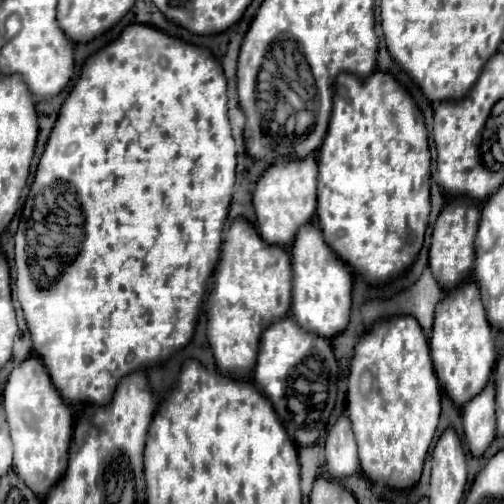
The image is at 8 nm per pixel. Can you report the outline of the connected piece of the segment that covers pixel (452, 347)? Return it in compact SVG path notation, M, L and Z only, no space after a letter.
M462 283L454 291L446 293L446 297L438 303L430 337L430 355L436 377L444 393L456 407L464 407L470 399L480 395L480 391L490 381L490 373L496 363L496 351L492 341L492 329L486 321L476 283Z

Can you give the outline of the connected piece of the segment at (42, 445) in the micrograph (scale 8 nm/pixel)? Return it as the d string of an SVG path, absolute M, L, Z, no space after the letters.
M30 357L22 365L14 367L6 383L2 403L14 443L14 471L36 497L44 497L68 467L72 411L54 389L50 375L38 357Z

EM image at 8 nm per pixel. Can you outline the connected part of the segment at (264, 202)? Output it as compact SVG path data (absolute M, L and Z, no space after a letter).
M312 155L306 159L280 159L264 171L254 191L254 209L258 233L268 245L290 245L296 231L312 221L316 211L316 175L318 165Z

